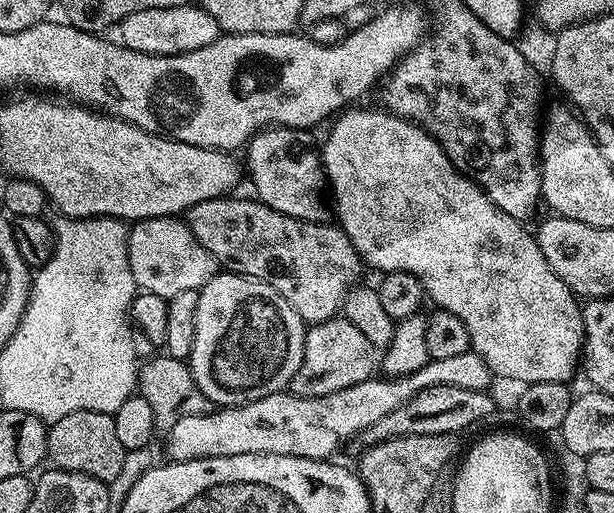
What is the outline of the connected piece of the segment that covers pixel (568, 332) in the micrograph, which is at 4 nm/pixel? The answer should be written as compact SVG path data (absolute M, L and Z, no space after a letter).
M347 108L333 119L330 131L326 134L326 139L321 139L320 153L322 156L322 169L326 171L326 181L329 193L332 195L332 210L338 213L337 225L352 240L356 252L362 257L363 263L370 266L377 272L389 272L391 270L403 270L420 280L425 297L430 298L439 310L452 312L452 316L460 319L460 324L468 332L470 341L469 349L473 353L479 354L484 360L484 364L490 369L491 375L502 378L511 378L517 384L529 384L531 382L564 382L569 383L570 377L577 369L580 353L582 349L582 327L580 325L580 306L575 295L548 268L544 260L544 252L540 252L538 239L533 233L525 230L523 223L519 219L508 216L487 196L472 179L461 174L452 164L452 160L444 152L444 148L438 141L429 134L423 126L416 122L411 122L409 118L402 118L399 114L391 114L385 108L379 110L354 110L358 108Z

